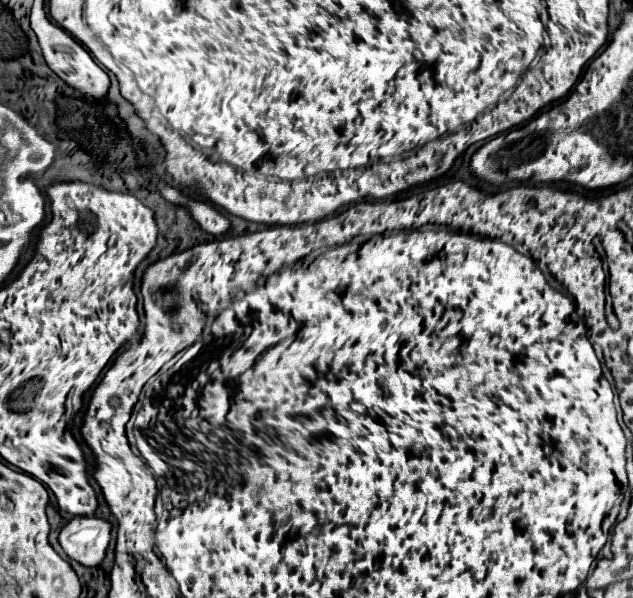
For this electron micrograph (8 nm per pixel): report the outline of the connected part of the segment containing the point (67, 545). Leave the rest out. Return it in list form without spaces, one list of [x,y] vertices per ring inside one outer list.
[[[73,516],[59,532],[63,552],[83,566],[97,566],[105,558],[111,524],[97,516]]]

